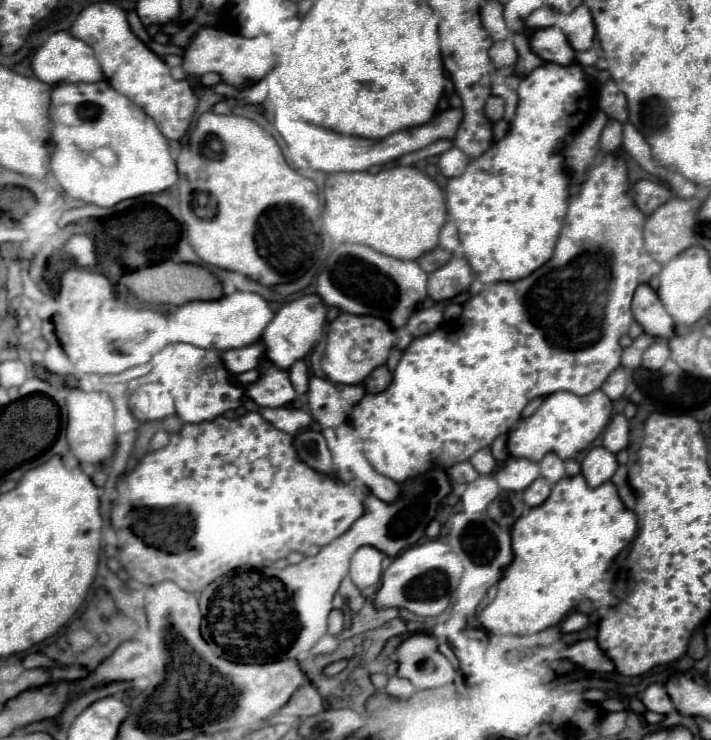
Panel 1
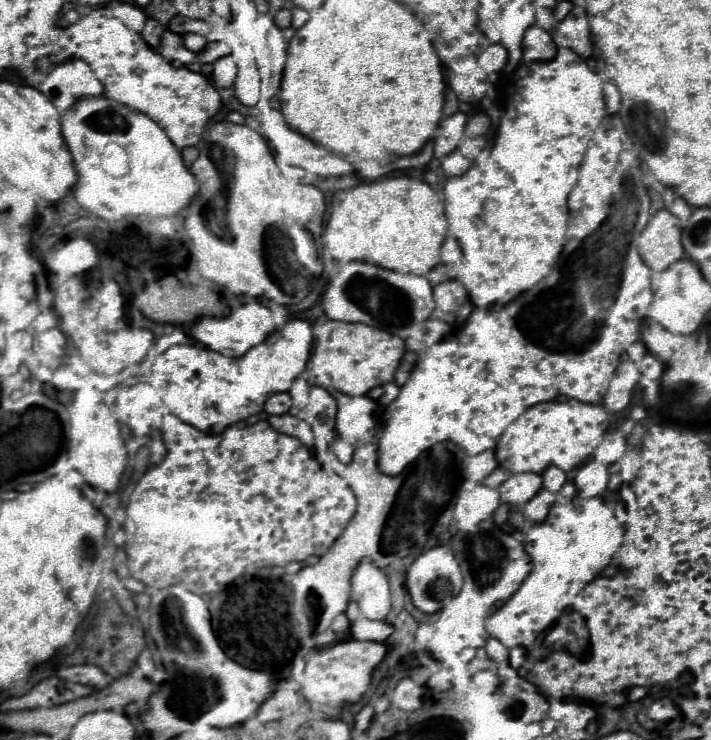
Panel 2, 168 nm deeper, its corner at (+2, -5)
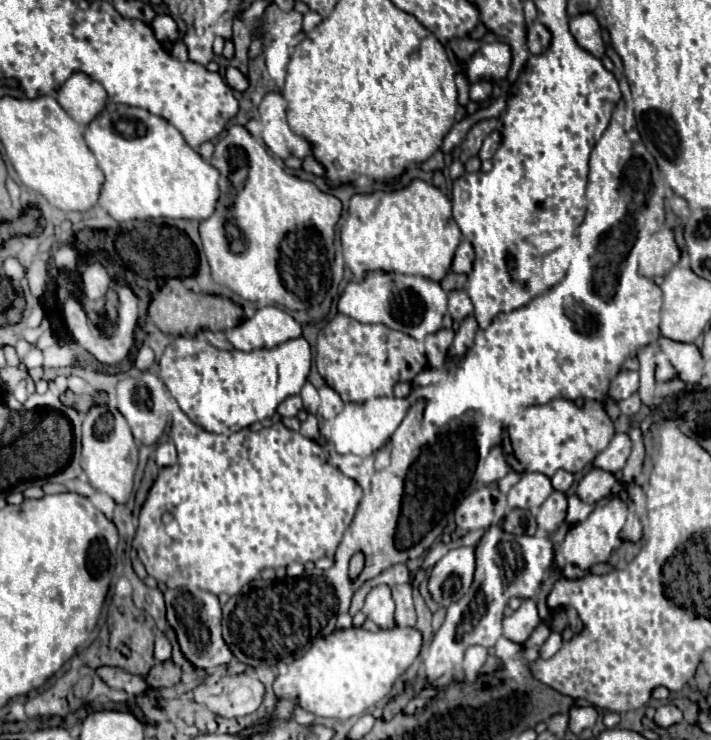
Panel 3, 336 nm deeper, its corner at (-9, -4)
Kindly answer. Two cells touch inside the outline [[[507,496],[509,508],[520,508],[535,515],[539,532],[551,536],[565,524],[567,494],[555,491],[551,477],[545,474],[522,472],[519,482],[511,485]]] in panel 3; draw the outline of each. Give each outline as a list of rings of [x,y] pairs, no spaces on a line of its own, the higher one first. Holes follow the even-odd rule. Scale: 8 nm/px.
[[[522,472],[519,482],[513,483],[507,493],[507,503],[511,509],[520,508],[535,514],[552,492],[555,490],[551,484],[551,477]]]
[[[559,491],[552,492],[534,515],[539,532],[545,532],[551,536],[565,524],[567,494]]]

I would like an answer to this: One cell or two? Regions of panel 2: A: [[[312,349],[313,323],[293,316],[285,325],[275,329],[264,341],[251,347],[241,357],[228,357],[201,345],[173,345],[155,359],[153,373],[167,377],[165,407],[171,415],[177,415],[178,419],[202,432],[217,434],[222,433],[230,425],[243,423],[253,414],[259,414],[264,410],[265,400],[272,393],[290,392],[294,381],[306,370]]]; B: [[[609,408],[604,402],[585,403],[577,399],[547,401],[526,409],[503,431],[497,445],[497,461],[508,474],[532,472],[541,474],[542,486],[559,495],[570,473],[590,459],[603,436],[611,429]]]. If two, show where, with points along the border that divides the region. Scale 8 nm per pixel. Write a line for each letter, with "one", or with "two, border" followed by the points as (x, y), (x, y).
A: one
B: two, border (539, 473), (549, 464), (556, 464), (569, 473)

